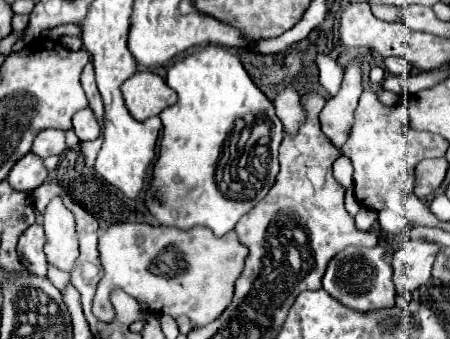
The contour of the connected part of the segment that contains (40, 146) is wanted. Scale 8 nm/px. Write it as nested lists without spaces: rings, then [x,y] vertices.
[[[44,130],[36,136],[32,144],[32,154],[40,158],[48,158],[52,154],[62,154],[66,150],[64,132],[62,130]]]

